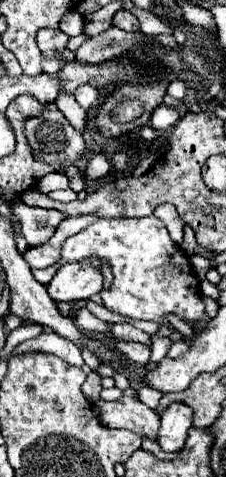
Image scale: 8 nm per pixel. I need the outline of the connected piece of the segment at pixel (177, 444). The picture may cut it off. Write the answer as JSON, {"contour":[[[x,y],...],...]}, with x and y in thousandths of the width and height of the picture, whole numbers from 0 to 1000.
{"contour":[[[765,845],[712,866],[712,895],[704,895],[704,916],[695,929],[721,945],[783,950],[810,941],[827,904],[845,899],[845,874],[854,862],[819,853],[810,845]]]}

